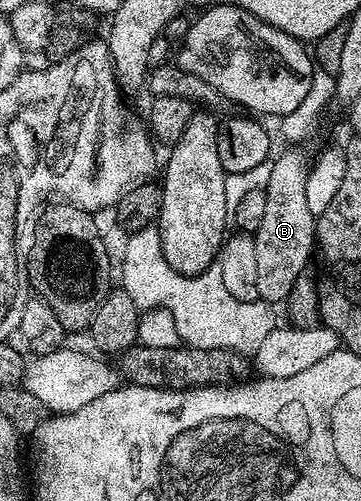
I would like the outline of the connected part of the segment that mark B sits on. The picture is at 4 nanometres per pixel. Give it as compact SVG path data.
M284 153L268 169L268 183L264 189L266 211L263 212L262 225L254 234L258 247L258 298L269 303L287 302L290 291L299 277L305 276L308 260L314 257L316 243L317 214L310 211L306 204L306 175L308 165L300 153Z

